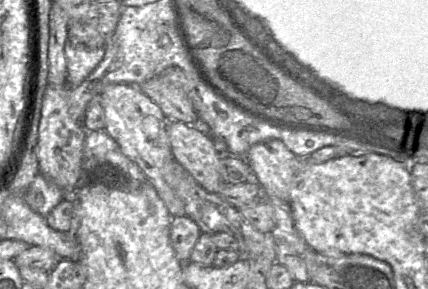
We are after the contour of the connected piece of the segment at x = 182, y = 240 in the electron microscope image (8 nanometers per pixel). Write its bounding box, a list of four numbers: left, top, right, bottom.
[170,217,202,263]

